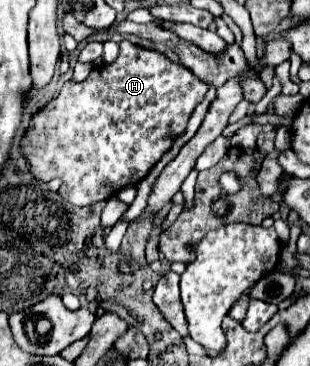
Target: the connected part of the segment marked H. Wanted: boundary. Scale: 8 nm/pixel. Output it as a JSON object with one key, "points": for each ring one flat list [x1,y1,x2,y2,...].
{"points":[[129,41,121,43,121,55,111,65,99,65,83,81,67,81,57,99,53,99,41,113,33,117,33,129,21,141,31,173,39,181,59,177,63,187,59,193,73,205,91,205,105,201,127,185,137,185,157,165,157,161,171,149,175,135,183,133,187,121,205,97,209,85,203,83,187,67,169,61,163,53,137,47]]}

